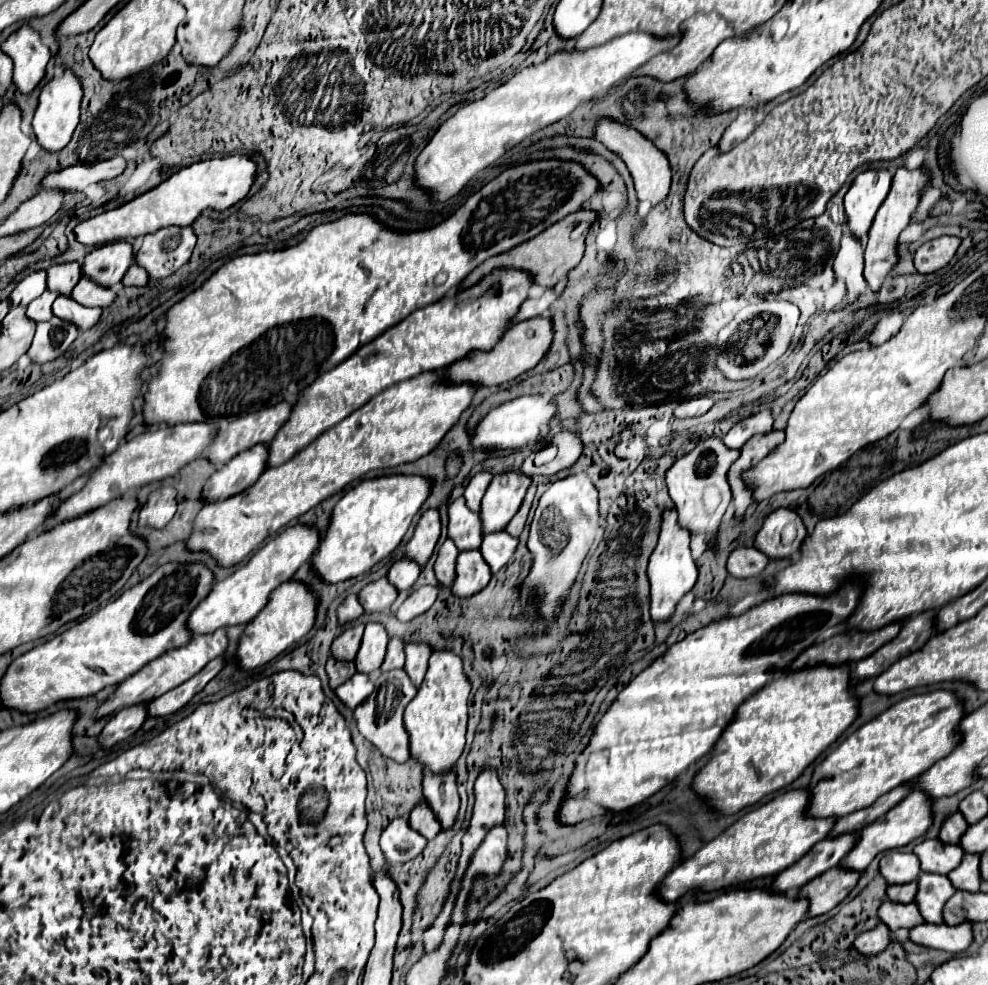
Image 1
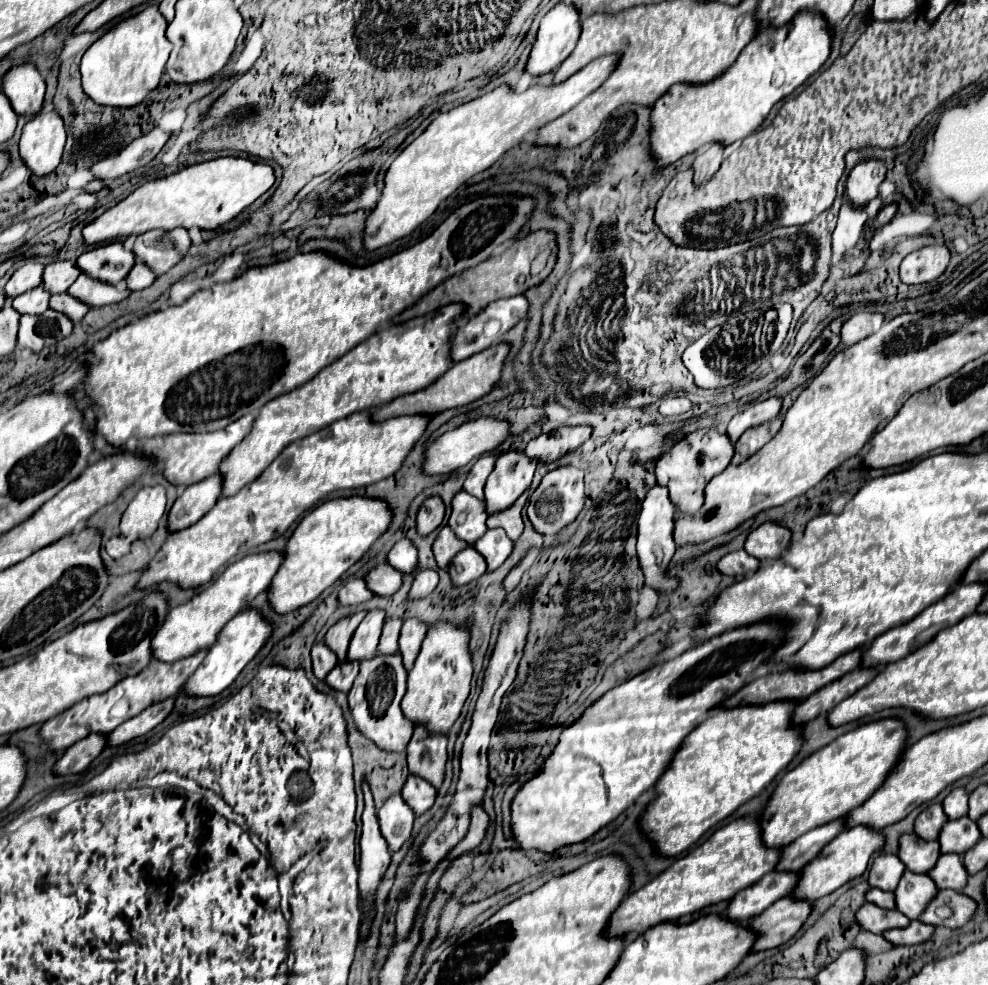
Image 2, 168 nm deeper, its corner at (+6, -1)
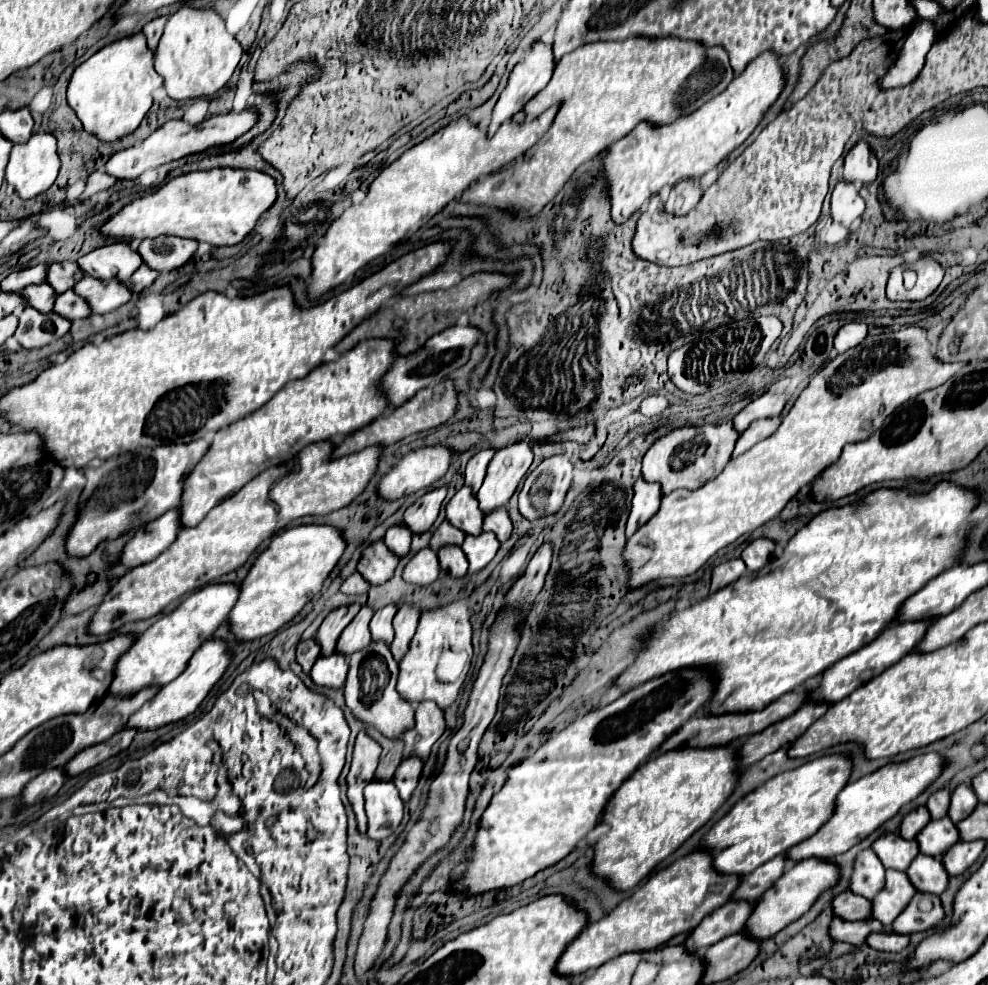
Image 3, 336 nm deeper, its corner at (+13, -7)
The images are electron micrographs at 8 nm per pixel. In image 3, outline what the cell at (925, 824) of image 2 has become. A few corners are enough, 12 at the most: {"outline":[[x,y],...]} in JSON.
{"outline":[[927,808],[909,812],[899,828],[905,840],[915,836],[931,822]]}

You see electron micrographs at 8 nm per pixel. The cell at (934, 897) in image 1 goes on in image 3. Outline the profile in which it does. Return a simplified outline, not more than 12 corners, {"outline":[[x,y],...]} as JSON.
{"outline":[[887,870],[873,918],[891,926],[917,890],[907,874]]}

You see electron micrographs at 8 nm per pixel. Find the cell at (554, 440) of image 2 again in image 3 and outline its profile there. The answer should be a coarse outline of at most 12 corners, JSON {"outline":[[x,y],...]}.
{"outline":[[593,424],[571,428],[551,436],[547,442],[587,444],[595,434]]}

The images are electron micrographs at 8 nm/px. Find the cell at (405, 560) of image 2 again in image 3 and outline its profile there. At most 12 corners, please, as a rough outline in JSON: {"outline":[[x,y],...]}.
{"outline":[[405,526],[387,530],[383,542],[395,556],[403,558],[411,546]]}

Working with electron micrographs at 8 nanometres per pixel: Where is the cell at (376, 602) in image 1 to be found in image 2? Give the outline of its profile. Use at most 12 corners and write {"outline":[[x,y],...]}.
{"outline":[[386,560],[366,574],[376,596],[390,596],[400,588],[402,574]]}

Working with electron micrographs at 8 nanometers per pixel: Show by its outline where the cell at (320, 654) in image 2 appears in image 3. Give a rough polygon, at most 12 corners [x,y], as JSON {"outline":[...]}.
{"outline":[[315,638],[299,642],[297,662],[311,672],[321,656]]}

